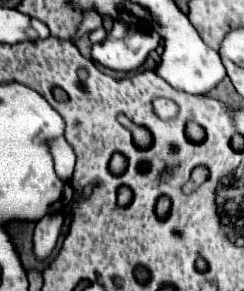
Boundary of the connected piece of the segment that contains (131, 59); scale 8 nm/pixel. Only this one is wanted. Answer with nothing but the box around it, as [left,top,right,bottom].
[90,20,160,72]

